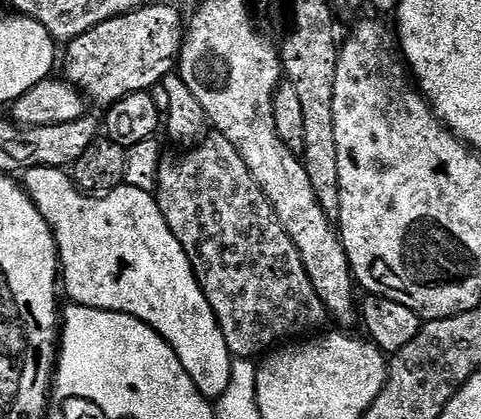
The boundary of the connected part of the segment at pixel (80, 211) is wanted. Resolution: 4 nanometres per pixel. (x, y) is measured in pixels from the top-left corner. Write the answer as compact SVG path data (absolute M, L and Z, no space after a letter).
M36 167L24 172L23 186L25 192L29 194L29 200L37 204L39 213L48 218L49 226L53 228L59 252L59 267L63 272L64 294L66 291L73 298L70 300L74 304L83 307L98 307L101 311L122 311L124 315L133 315L139 321L146 323L151 329L155 329L155 333L159 333L159 337L163 337L163 341L167 341L167 345L171 345L171 349L175 349L175 353L179 357L179 365L183 365L183 369L187 369L187 377L191 377L191 381L195 381L199 393L203 393L203 397L210 401L221 399L223 393L227 393L227 385L231 383L231 369L233 368L234 356L229 354L227 341L223 341L223 329L219 329L215 313L211 309L211 305L207 301L207 297L195 277L191 261L187 257L183 245L179 245L175 233L171 233L171 229L159 209L156 198L152 194L144 192L143 189L128 187L126 185L116 187L105 195L96 197L87 195L75 186L70 172L60 167Z

